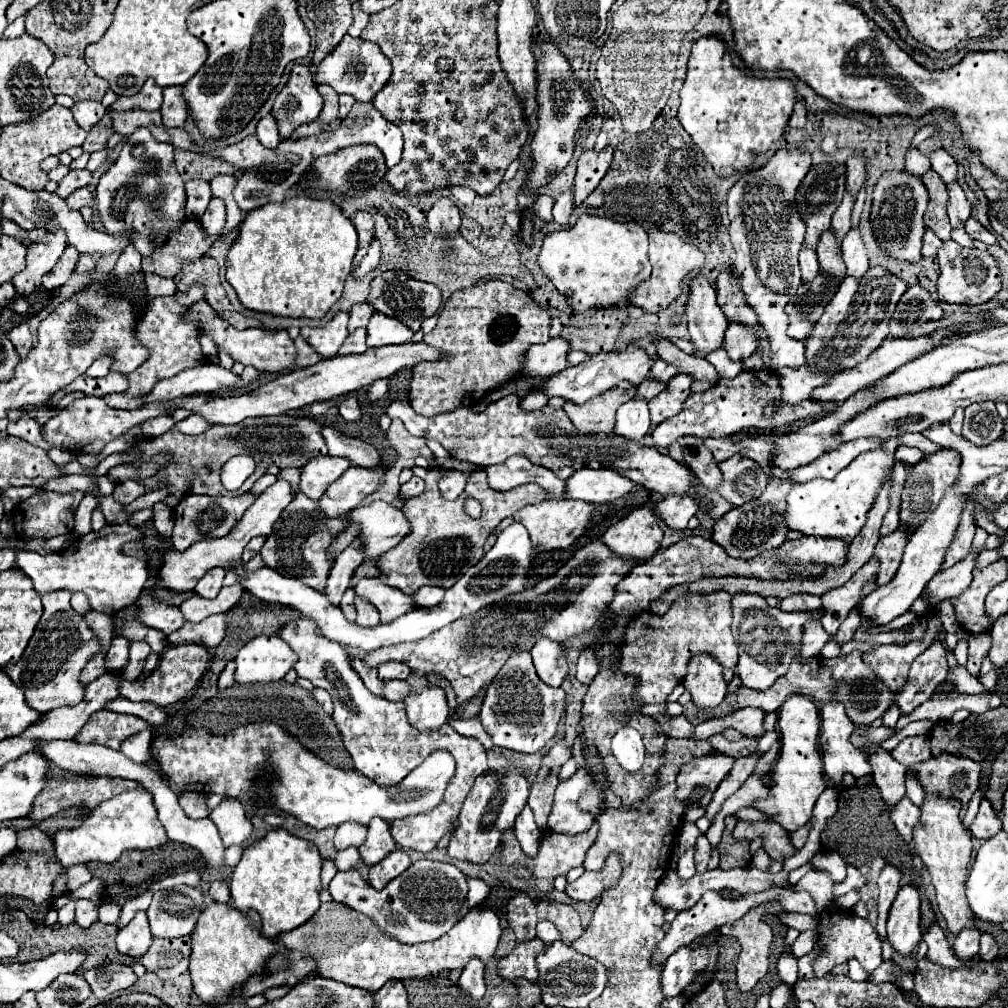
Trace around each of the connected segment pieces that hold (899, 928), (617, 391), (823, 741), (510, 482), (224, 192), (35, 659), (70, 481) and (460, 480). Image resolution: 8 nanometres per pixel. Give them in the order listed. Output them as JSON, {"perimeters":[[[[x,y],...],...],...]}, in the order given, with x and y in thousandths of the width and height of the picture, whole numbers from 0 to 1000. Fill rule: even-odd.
{"perimeters":[[[[895,879],[881,907],[881,933],[893,946],[905,946],[915,931],[911,879]]],[[[617,379],[615,383],[609,383],[601,391],[595,391],[595,395],[589,395],[587,399],[581,399],[579,403],[567,403],[565,399],[560,401],[560,409],[571,423],[575,431],[607,431],[609,427],[609,411],[615,401],[627,397],[631,391],[631,383],[625,379]]],[[[819,696],[815,702],[815,724],[813,724],[813,746],[817,754],[819,770],[831,780],[839,766],[849,772],[863,768],[857,745],[847,742],[843,736],[845,714],[839,710],[835,696]]],[[[508,452],[504,458],[494,462],[482,462],[482,470],[486,484],[494,488],[502,488],[524,478],[532,478],[540,486],[552,486],[552,490],[560,486],[560,478],[548,466],[532,462],[518,452]]],[[[214,173],[210,179],[208,179],[208,187],[210,187],[210,192],[220,196],[224,200],[224,208],[226,208],[226,214],[232,214],[230,218],[236,216],[236,204],[230,196],[230,185],[234,183],[234,175],[226,175],[226,173]]],[[[65,585],[42,589],[44,609],[30,633],[20,657],[6,663],[10,675],[24,687],[30,702],[40,704],[42,708],[60,702],[60,700],[75,700],[83,692],[83,683],[77,679],[79,665],[83,657],[99,643],[93,629],[83,623],[83,613],[71,605],[69,589]]],[[[65,472],[65,474],[60,474],[60,476],[50,476],[44,484],[48,486],[56,486],[56,488],[71,488],[71,486],[93,486],[95,492],[99,492],[97,484],[93,484],[91,476],[85,474],[85,472]]],[[[450,466],[448,470],[444,470],[442,474],[438,474],[437,476],[437,488],[438,488],[438,492],[442,494],[442,496],[452,496],[458,488],[460,488],[460,482],[462,482],[462,474],[464,474],[464,470],[460,470],[460,468],[454,468],[454,466]]]]}

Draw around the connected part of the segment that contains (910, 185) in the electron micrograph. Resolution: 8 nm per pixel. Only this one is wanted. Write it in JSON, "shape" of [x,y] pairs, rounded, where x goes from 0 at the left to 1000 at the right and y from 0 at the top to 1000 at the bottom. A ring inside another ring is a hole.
{"shape":[[[877,171],[867,185],[865,190],[865,210],[863,222],[869,240],[873,246],[895,260],[913,260],[915,258],[915,234],[917,234],[917,208],[921,202],[921,190],[917,183],[909,175],[901,175],[901,171]]]}

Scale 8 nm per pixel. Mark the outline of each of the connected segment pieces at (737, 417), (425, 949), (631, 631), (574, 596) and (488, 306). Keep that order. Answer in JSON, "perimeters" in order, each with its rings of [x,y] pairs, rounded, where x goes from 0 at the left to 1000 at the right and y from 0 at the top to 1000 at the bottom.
{"perimeters":[[[[768,367],[734,369],[728,377],[718,377],[700,389],[685,391],[675,411],[653,421],[645,433],[653,444],[663,444],[665,440],[673,438],[679,433],[690,433],[698,437],[698,435],[718,435],[718,433],[724,433],[724,431],[730,431],[742,425],[762,425],[764,427],[772,423],[784,423],[788,419],[796,419],[800,415],[810,415],[813,411],[819,411],[829,403],[829,399],[802,397],[802,399],[796,399],[794,403],[774,403],[774,407],[768,413],[758,413],[756,405],[770,395],[774,395],[774,385],[772,385],[772,375]]],[[[327,895],[319,897],[315,905],[300,919],[278,927],[274,933],[286,938],[286,942],[296,942],[302,944],[302,950],[310,950],[313,954],[312,968],[329,970],[373,984],[389,970],[433,970],[438,962],[460,960],[468,950],[484,956],[484,952],[490,948],[496,927],[498,919],[488,903],[466,903],[462,911],[458,911],[458,915],[454,915],[438,931],[431,935],[401,938],[391,931],[383,931],[375,919],[369,919],[367,911],[361,911],[361,907],[353,907],[341,897]]],[[[718,585],[706,589],[675,589],[657,611],[643,605],[629,611],[623,617],[619,637],[615,639],[615,663],[619,669],[631,671],[629,694],[635,698],[659,698],[667,685],[677,677],[685,651],[692,647],[704,647],[718,663],[730,663],[724,619],[724,589]]],[[[595,536],[585,538],[575,544],[552,569],[528,581],[528,585],[522,585],[512,593],[492,597],[492,601],[478,603],[419,635],[369,645],[359,653],[359,657],[363,661],[377,661],[379,657],[395,655],[405,659],[407,665],[417,671],[433,667],[450,681],[454,698],[462,698],[482,679],[486,679],[510,645],[526,645],[538,631],[562,637],[563,633],[585,625],[591,617],[591,605],[601,605],[599,597],[607,593],[607,581],[611,581],[611,577],[615,577],[629,560],[631,558],[623,558],[621,554],[607,554]]],[[[484,278],[474,284],[460,286],[448,292],[438,312],[435,313],[433,325],[421,333],[421,339],[429,345],[435,345],[440,353],[431,359],[415,359],[409,363],[409,381],[407,381],[407,401],[415,411],[433,413],[454,403],[464,403],[474,399],[482,389],[498,383],[516,367],[518,349],[524,347],[528,341],[540,341],[546,337],[546,313],[542,306],[538,306],[524,290],[510,286],[498,278]]]]}

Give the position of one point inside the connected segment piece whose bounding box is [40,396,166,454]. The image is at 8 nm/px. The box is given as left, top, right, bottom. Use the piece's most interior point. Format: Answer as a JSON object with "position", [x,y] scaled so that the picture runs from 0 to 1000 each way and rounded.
{"position":[85,422]}

